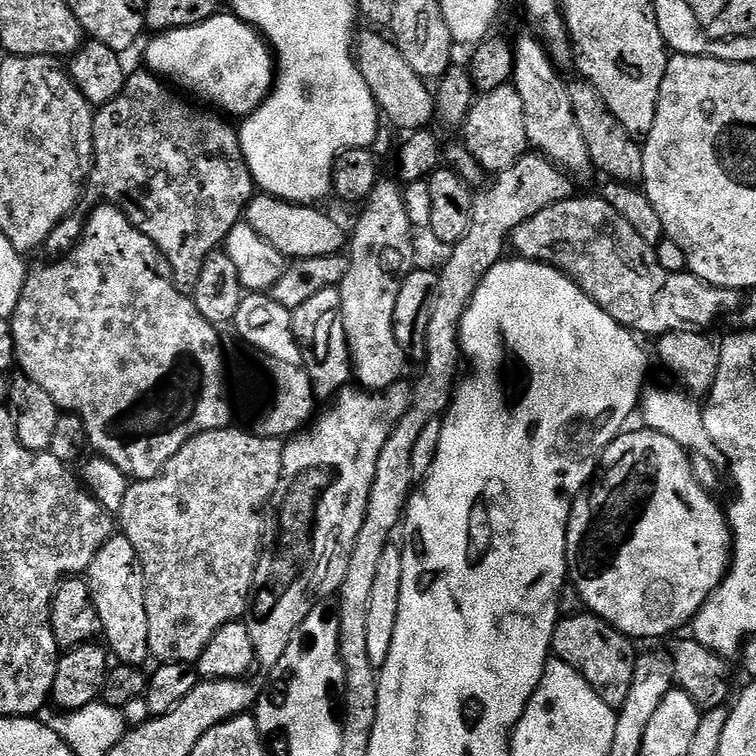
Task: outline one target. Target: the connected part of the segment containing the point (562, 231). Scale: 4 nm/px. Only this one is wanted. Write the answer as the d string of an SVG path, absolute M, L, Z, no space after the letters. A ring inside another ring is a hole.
M573 195L571 200L563 200L557 204L546 206L546 210L538 210L534 218L522 222L512 231L511 247L516 247L515 255L525 260L539 260L553 266L570 267L571 275L581 288L593 300L598 301L608 313L626 328L635 329L637 333L645 332L648 336L659 338L673 330L684 330L691 326L696 330L704 330L719 318L723 312L731 308L739 309L742 304L737 293L731 288L718 286L698 278L690 270L671 272L660 264L656 256L653 241L647 240L622 213L613 210L612 203L603 195Z

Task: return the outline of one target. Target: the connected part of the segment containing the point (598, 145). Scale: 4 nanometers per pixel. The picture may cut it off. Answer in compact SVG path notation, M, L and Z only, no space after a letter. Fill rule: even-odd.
M581 78L577 84L568 84L568 93L574 102L574 110L579 126L588 142L589 155L593 163L601 168L606 175L612 176L616 182L640 182L644 178L644 144L633 132L620 121L608 108L602 94L587 79Z

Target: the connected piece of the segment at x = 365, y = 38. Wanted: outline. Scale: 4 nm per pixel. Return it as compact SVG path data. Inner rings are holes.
M361 31L355 41L354 50L358 55L358 62L366 76L373 93L377 98L381 113L388 116L400 128L407 130L424 130L429 127L432 115L437 115L438 100L432 97L432 92L428 89L429 81L414 70L414 66L408 61L399 43L395 39L387 40L384 36L379 36L379 31Z

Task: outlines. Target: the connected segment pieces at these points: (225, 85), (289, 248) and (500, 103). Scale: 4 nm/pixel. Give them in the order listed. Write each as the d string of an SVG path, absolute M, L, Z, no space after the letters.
M217 14L198 26L175 28L163 34L153 35L144 56L148 59L147 67L161 78L167 78L177 85L185 84L196 92L201 92L217 109L223 110L229 117L247 118L264 105L271 95L278 79L278 64L274 59L273 49L269 41L247 20L235 14Z
M257 194L253 196L251 203L248 204L246 222L264 240L268 240L286 258L292 260L305 260L306 258L326 258L327 256L339 256L349 247L350 236L344 228L328 212L323 212L323 207L310 204L294 204L290 200L280 200L277 196L267 194Z
M509 82L498 86L498 90L483 93L472 105L468 119L462 131L468 135L468 144L473 148L475 159L492 174L504 172L514 162L529 155L528 119L522 102L522 94L516 89L515 83Z

